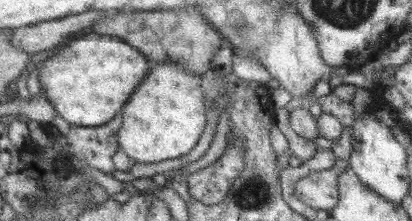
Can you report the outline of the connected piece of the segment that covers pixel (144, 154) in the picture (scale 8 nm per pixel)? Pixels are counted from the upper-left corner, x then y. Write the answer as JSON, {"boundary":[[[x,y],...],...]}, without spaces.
{"boundary":[[[178,61],[152,62],[146,79],[122,107],[119,148],[136,164],[160,163],[188,155],[206,129],[205,107],[202,74],[194,75]]]}

